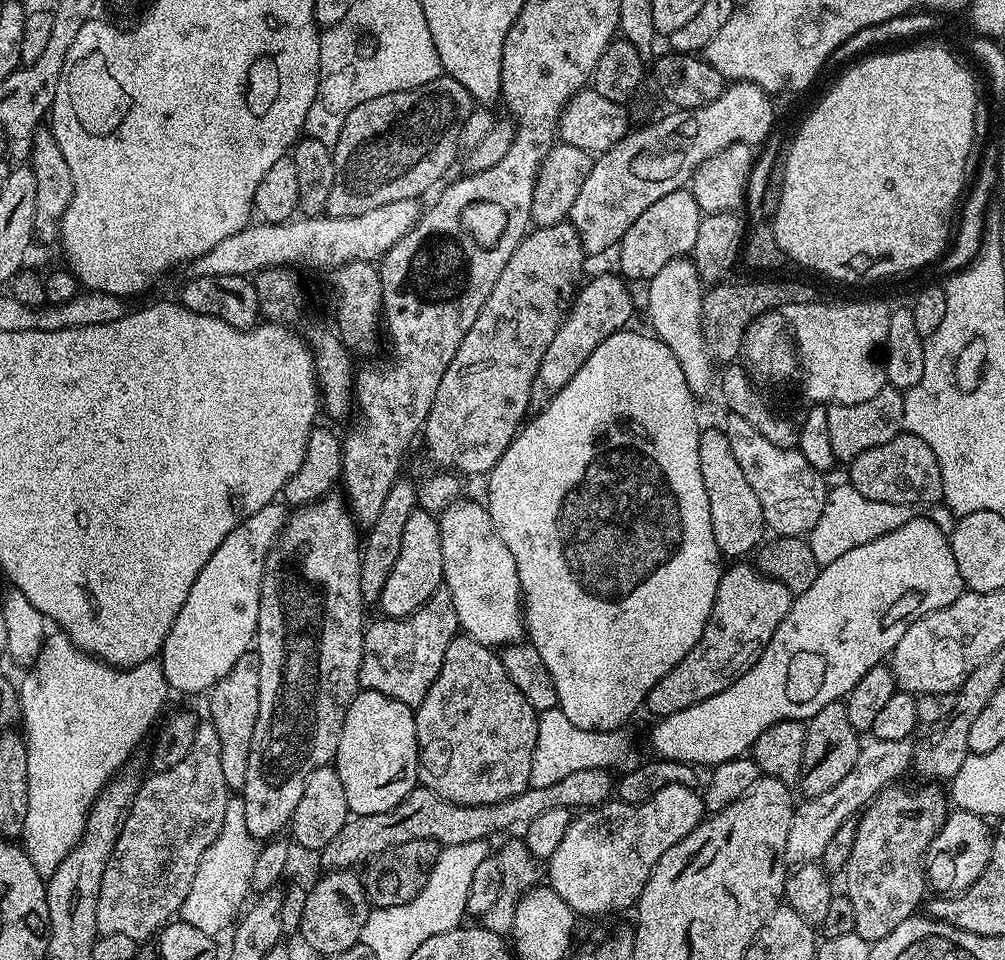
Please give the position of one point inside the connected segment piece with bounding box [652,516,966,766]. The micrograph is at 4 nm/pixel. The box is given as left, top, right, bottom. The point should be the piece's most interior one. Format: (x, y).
(860, 605)

